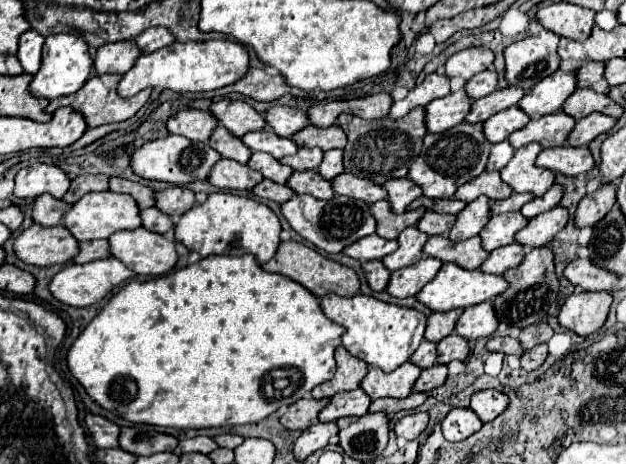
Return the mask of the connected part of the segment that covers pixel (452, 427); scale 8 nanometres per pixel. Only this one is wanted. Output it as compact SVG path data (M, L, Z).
M457 407L451 409L447 413L447 417L443 419L441 427L443 427L443 437L447 441L461 441L467 439L469 435L477 433L481 429L481 419L477 417L477 413L473 409L465 409L465 407Z

